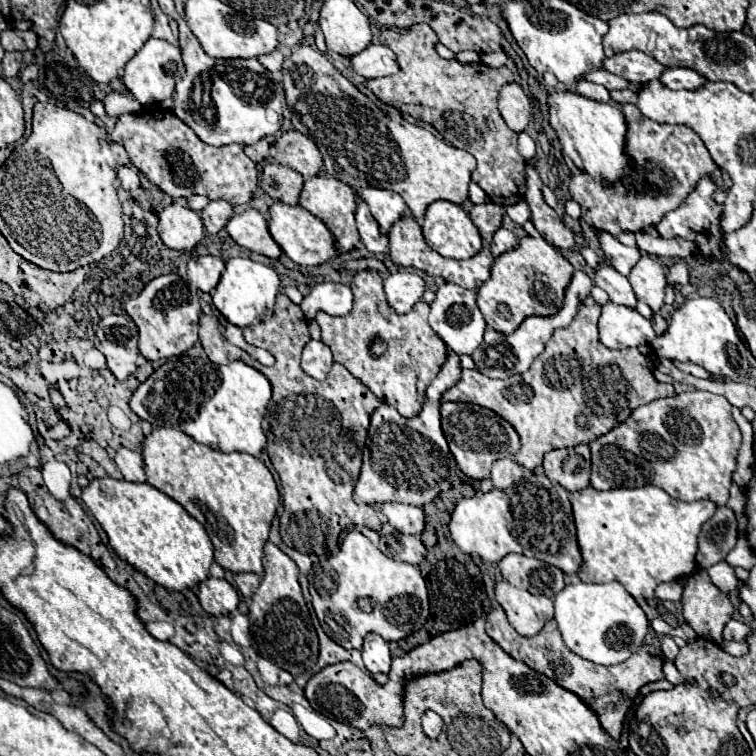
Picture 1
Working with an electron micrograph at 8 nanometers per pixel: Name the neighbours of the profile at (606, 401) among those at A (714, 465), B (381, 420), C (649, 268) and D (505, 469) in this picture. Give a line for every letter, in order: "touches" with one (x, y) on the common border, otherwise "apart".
A: touches (631, 413)
B: touches (453, 385)
C: apart
D: touches (518, 463)

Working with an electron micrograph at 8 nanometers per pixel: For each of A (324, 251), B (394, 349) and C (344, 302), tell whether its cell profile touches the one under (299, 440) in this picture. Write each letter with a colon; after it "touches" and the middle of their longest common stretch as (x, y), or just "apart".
A: apart
B: touches (359, 380)
C: touches (303, 312)

